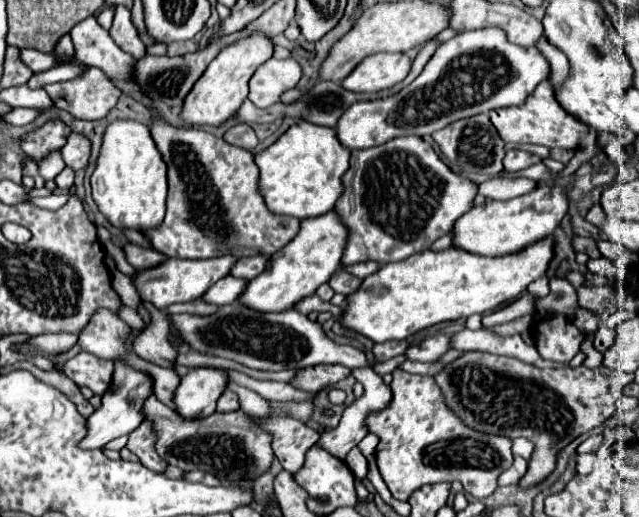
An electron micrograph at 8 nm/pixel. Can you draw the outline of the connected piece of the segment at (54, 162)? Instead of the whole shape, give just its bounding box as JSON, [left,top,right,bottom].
[25,149,65,179]

